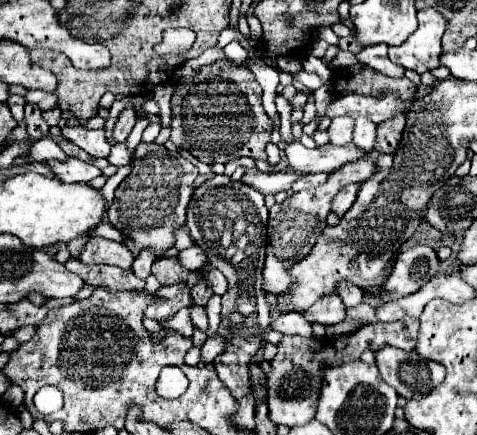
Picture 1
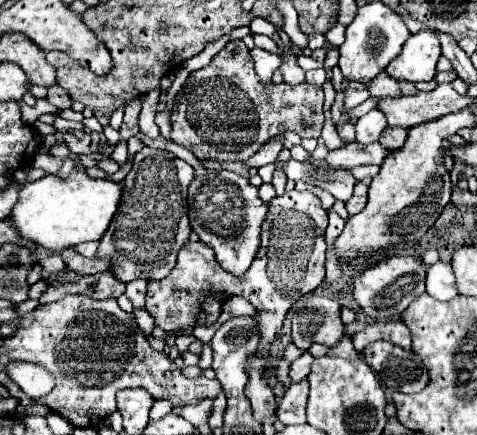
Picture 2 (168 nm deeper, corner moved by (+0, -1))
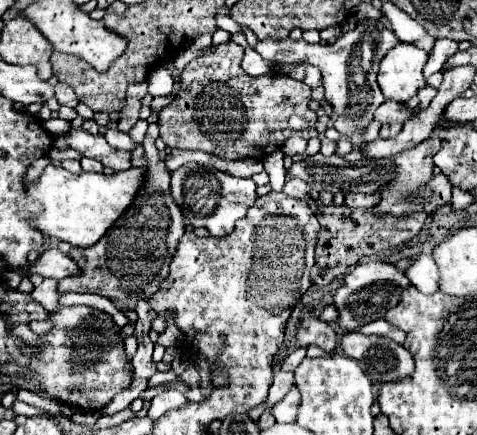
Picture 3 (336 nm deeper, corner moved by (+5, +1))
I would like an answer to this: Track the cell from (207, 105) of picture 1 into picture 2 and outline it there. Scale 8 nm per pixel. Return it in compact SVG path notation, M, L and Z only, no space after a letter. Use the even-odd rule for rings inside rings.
M242 40L228 42L208 66L192 72L176 96L172 110L170 140L188 148L200 160L246 162L262 144L280 132L298 132L302 138L318 138L324 126L324 92L312 84L290 86L262 84L254 72L252 58ZM300 122L314 122L312 128L302 128Z

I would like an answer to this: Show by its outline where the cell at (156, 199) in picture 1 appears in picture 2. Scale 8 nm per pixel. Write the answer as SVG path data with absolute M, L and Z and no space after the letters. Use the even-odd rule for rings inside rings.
M144 146L136 154L134 166L124 180L118 212L114 214L96 252L96 258L110 260L110 272L120 282L128 284L138 278L162 280L170 274L180 248L188 242L192 232L186 214L186 190L192 178L192 166L166 150Z

